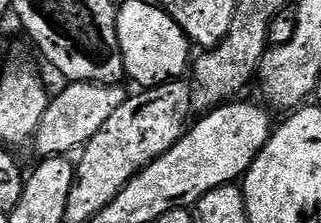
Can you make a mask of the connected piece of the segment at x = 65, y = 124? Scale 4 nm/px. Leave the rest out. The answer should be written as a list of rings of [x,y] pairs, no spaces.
[[[67,82],[65,86],[59,95],[55,94],[51,98],[44,117],[40,117],[40,125],[36,129],[32,144],[33,150],[39,151],[39,156],[69,156],[70,151],[77,152],[85,147],[100,129],[100,125],[104,125],[104,121],[108,121],[108,117],[112,117],[112,113],[116,113],[116,109],[120,109],[120,105],[124,105],[128,98],[128,91],[122,85]]]

